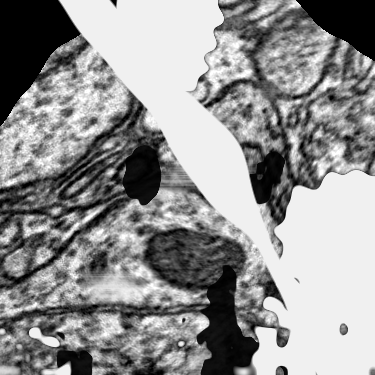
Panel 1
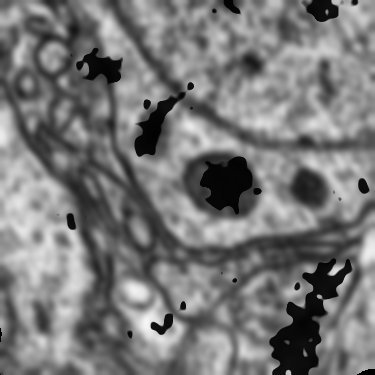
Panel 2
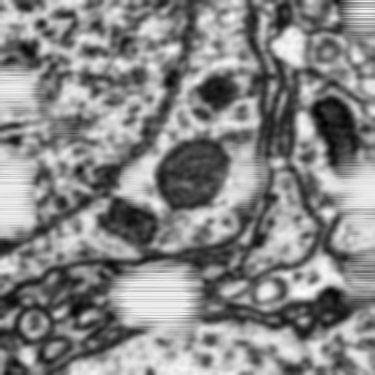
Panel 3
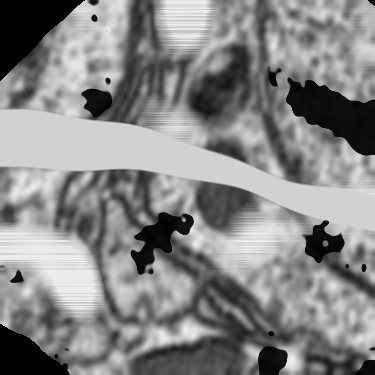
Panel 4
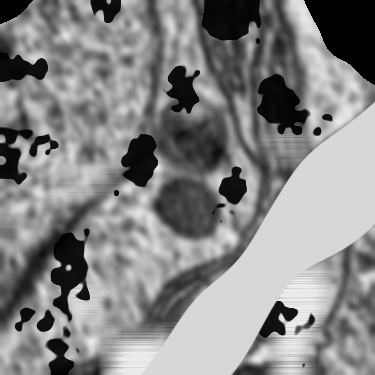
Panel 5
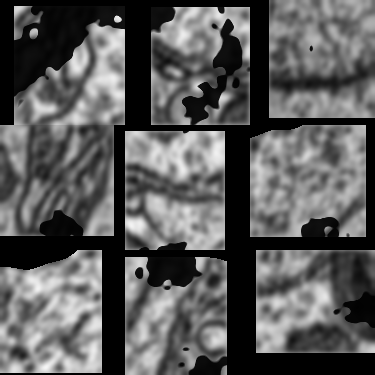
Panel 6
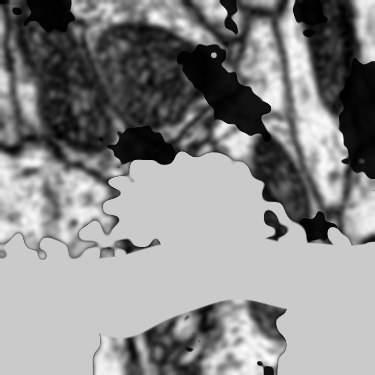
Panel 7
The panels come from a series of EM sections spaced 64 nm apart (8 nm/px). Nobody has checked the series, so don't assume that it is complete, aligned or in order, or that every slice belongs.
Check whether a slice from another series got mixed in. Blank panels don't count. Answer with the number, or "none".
7

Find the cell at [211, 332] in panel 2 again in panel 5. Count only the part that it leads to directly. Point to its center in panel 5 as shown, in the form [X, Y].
[351, 347]

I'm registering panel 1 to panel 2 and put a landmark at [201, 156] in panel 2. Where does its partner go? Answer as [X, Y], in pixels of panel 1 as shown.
[155, 272]

